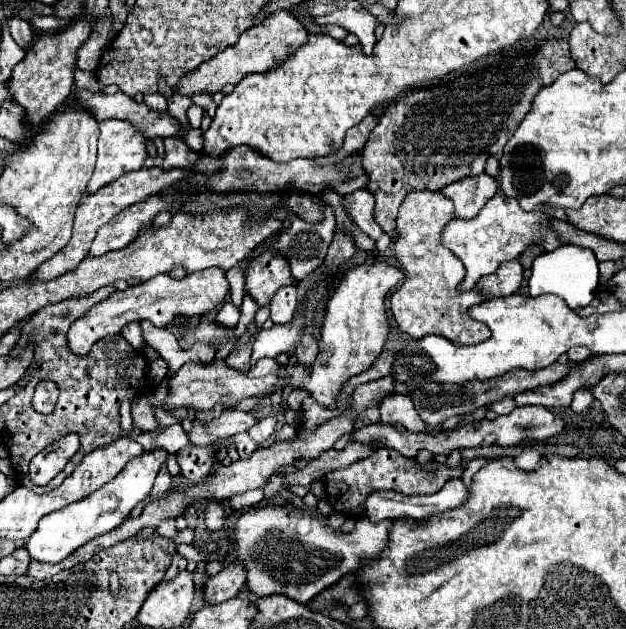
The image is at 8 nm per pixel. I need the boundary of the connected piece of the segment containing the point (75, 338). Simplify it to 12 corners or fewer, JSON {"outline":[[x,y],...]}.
{"outline":[[221,267],[115,291],[79,317],[67,347],[87,355],[129,321],[169,327],[229,297]]}

